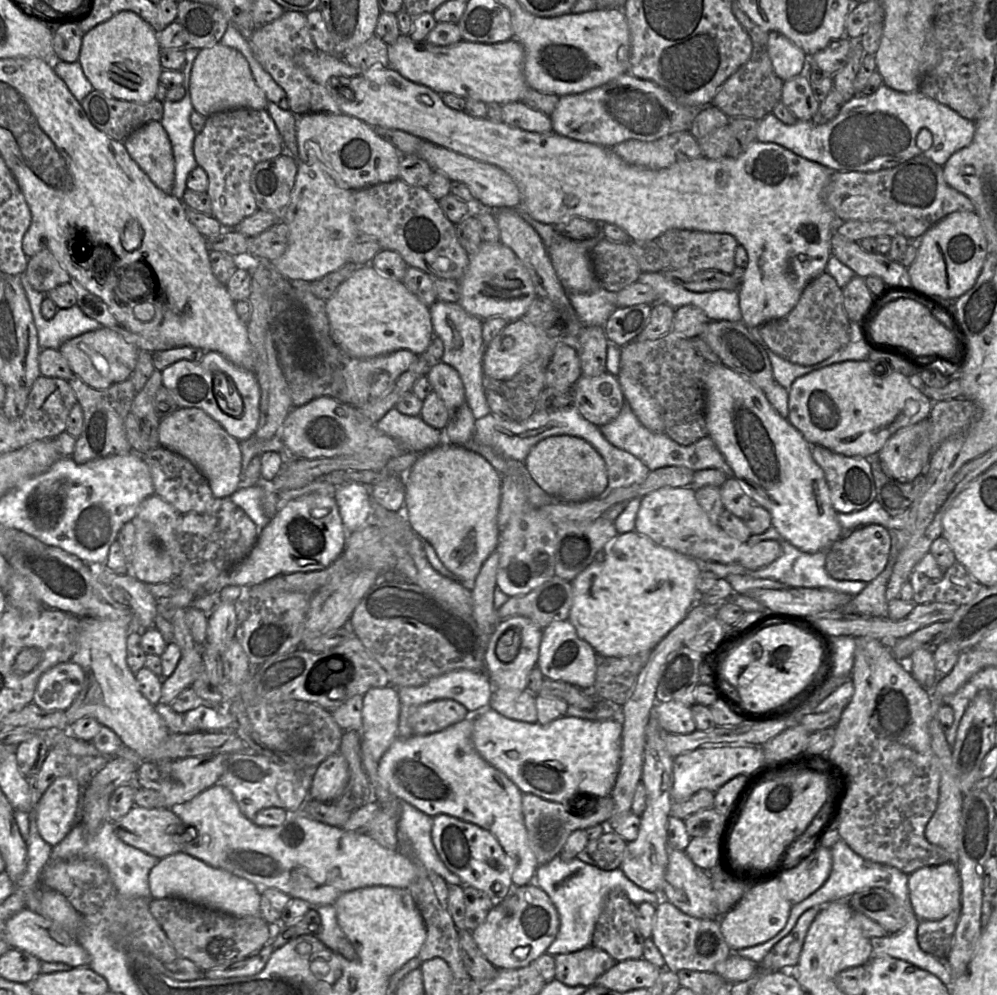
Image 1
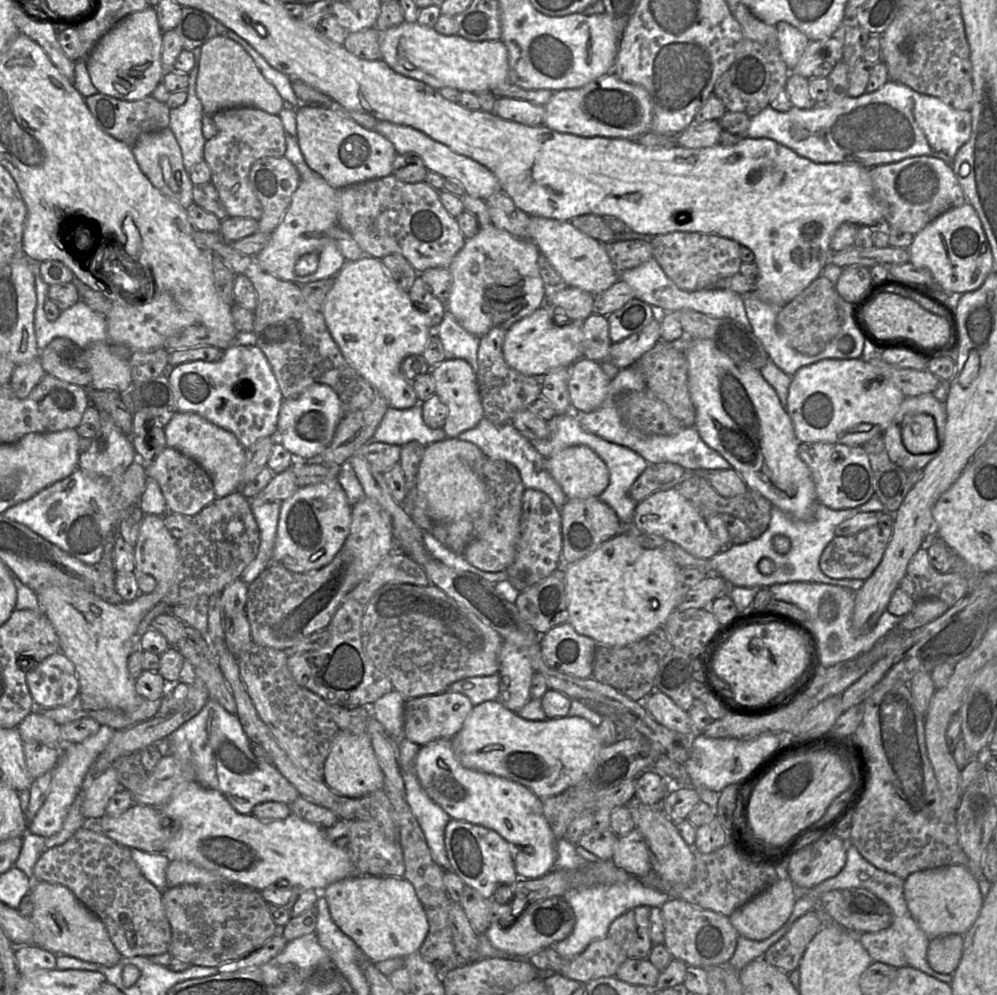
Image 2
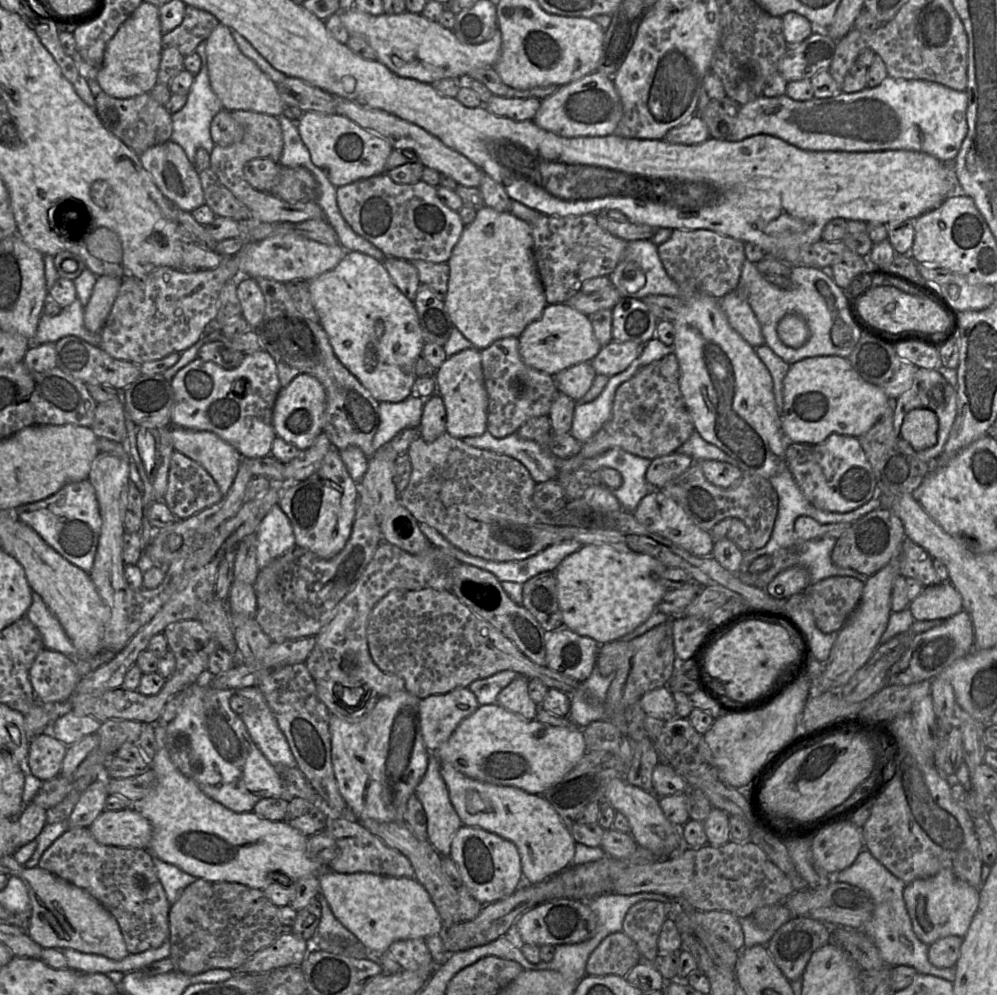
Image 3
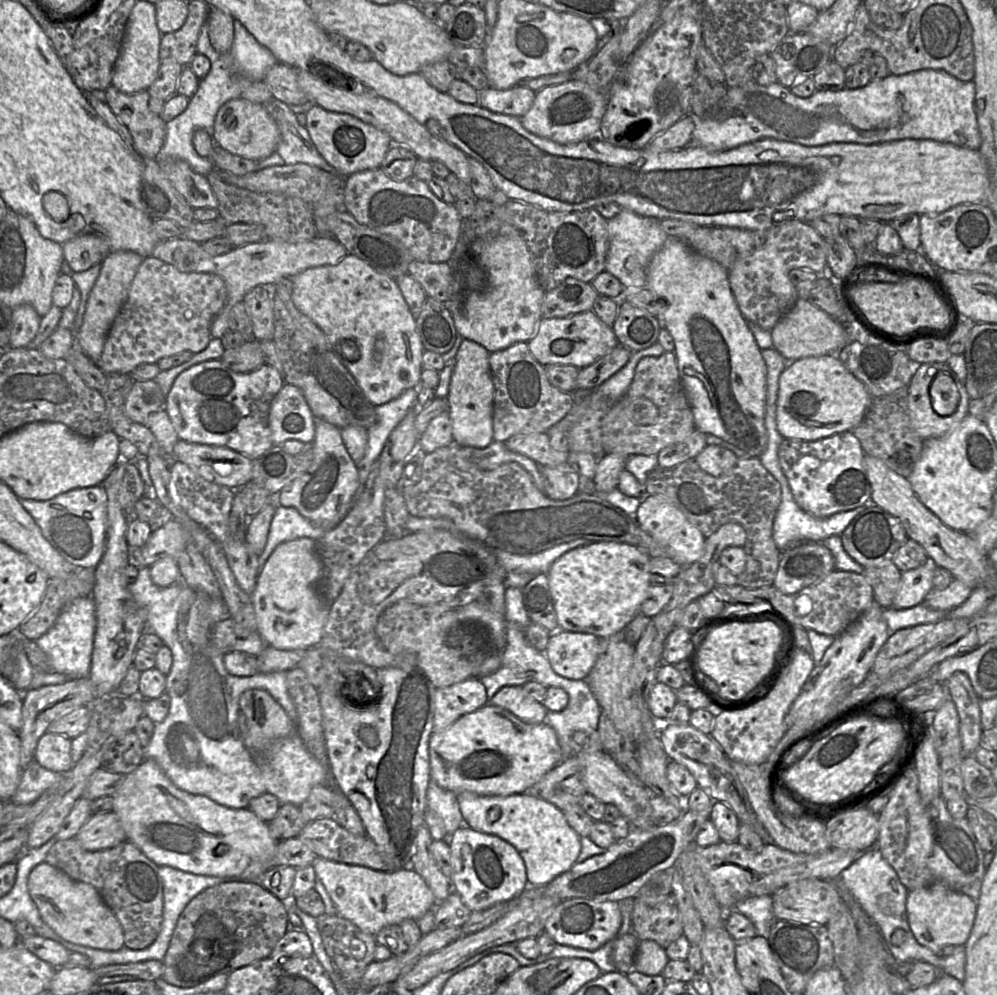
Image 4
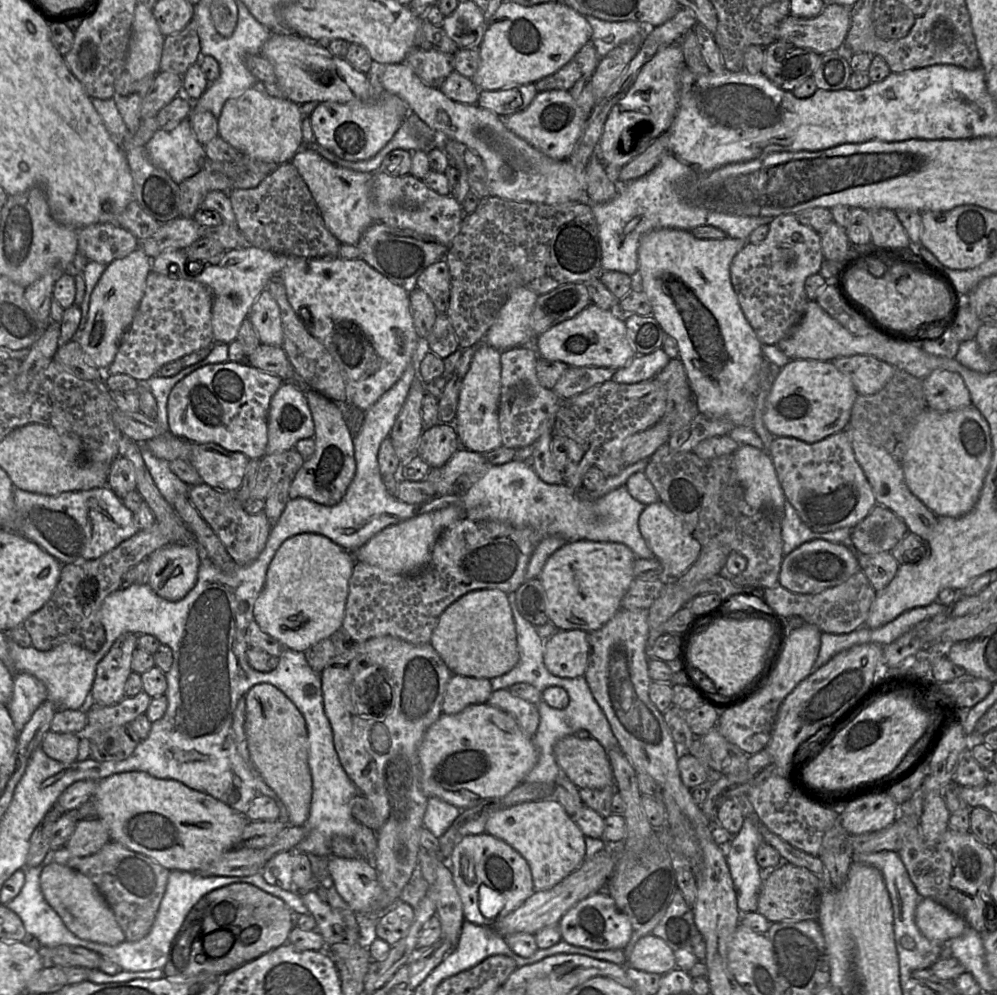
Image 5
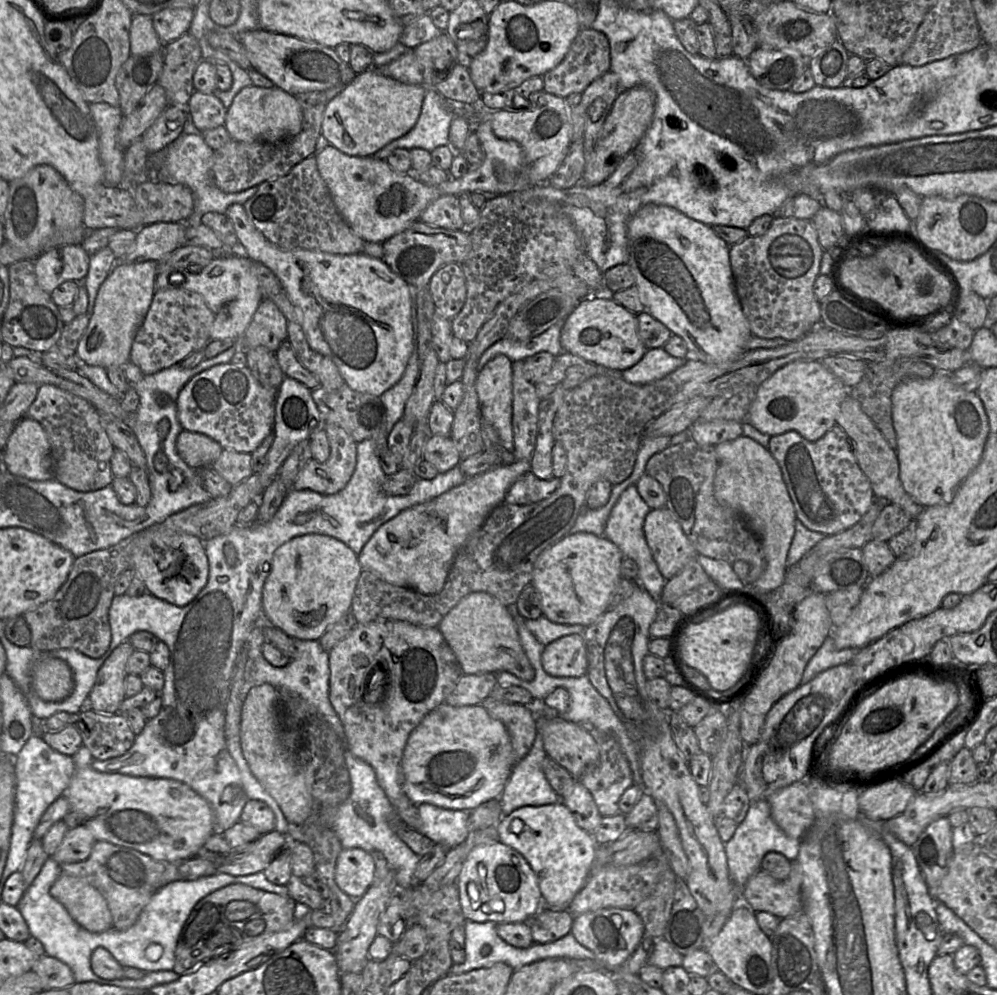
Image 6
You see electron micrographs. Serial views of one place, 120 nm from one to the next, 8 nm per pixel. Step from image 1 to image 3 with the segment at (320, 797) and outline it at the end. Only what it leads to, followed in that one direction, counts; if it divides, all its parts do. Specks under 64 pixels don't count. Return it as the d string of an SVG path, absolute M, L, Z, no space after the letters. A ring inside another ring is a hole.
M405 689L378 697L371 712L362 720L350 722L331 714L331 761L339 792L345 799L349 814L356 820L371 818L381 822L402 821L408 799L425 774L429 751L425 746L419 715L420 698Z

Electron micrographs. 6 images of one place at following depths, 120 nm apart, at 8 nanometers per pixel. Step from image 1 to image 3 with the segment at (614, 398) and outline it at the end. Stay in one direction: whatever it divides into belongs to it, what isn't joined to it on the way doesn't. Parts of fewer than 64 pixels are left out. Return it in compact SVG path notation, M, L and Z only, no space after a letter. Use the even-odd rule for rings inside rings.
M580 362L559 372L554 378L559 391L578 402L589 391L596 376L591 362Z

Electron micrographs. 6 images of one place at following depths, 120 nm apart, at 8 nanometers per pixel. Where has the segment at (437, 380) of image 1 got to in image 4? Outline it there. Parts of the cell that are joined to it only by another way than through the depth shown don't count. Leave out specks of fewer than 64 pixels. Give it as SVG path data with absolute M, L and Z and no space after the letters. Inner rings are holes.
M464 339L455 356L447 401L452 421L452 437L462 447L487 447L493 439L494 385L491 377L490 352L480 344Z

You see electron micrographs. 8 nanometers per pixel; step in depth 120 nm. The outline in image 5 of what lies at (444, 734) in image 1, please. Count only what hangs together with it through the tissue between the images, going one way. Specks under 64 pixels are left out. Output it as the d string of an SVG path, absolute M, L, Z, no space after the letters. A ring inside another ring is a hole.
M555 798L497 809L487 820L485 832L508 843L526 860L535 891L552 888L585 860L585 835Z

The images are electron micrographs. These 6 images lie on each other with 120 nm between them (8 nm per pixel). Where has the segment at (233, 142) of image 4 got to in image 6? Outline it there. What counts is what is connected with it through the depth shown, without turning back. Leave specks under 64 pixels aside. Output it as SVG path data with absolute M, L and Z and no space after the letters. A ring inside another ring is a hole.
M251 85L240 90L227 109L224 126L231 139L252 142L278 142L297 135L302 128L302 110L294 95L274 86Z

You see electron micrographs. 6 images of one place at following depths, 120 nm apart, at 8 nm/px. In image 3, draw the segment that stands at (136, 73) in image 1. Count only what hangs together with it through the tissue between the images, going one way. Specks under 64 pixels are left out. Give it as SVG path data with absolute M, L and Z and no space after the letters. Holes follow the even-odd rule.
M143 1L121 24L106 45L102 66L96 76L101 90L118 99L149 93L158 83L157 76L163 50L162 36L159 7Z

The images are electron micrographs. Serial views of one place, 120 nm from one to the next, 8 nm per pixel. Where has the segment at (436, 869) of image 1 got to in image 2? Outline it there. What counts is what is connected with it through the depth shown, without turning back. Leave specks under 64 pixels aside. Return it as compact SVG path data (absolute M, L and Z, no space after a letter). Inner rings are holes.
M415 758L404 771L405 799L416 817L430 849L433 861L443 870L451 871L445 848L444 833L451 817L422 788L416 775Z

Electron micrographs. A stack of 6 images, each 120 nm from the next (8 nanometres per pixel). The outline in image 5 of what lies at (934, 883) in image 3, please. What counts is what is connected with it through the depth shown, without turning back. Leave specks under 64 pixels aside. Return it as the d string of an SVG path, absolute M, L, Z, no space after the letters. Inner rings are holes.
M926 897L916 908L915 923L920 932L938 946L944 946L947 940L959 937L972 928L960 915Z

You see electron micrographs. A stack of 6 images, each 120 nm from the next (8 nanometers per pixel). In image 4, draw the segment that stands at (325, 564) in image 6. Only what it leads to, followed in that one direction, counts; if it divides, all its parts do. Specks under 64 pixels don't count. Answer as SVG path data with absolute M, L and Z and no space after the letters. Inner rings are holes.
M307 537L297 538L278 545L257 575L256 586L252 593L257 632L265 642L279 650L306 651L319 645L326 624L330 606L318 597L315 585L323 574L323 564L315 549L315 540Z

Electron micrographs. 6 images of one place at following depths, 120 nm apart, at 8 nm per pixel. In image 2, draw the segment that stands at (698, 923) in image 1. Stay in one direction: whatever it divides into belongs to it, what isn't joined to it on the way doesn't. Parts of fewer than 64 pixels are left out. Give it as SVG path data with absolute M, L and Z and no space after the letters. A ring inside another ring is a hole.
M669 898L660 908L660 912L664 924L662 945L673 959L681 960L687 966L707 969L727 964L733 956L739 934L729 917L675 898Z

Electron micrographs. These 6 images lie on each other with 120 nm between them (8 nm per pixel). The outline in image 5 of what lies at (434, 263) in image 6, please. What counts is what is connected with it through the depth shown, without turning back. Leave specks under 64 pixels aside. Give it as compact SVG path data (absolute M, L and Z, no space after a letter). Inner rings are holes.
M382 223L371 224L361 235L356 244L361 259L371 267L411 292L417 288L417 279L431 264L443 260L448 247L436 242L433 238L411 230L400 230Z

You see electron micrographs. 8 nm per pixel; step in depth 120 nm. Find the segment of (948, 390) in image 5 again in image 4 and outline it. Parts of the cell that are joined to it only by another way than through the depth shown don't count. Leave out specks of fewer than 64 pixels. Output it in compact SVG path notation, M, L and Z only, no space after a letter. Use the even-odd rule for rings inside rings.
M946 362L923 363L919 365L908 384L908 409L912 428L922 438L923 441L929 438L941 437L948 433L954 426L959 424L966 415L968 415L968 407L969 398L965 384L958 379L956 374ZM938 374L945 374L950 376L955 381L959 393L959 401L955 411L947 416L938 415L934 411L930 400L930 386L933 379Z

